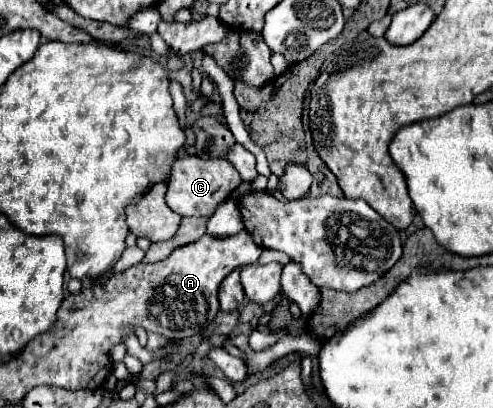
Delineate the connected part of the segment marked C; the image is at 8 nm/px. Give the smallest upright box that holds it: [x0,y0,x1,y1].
[167,156,241,216]

